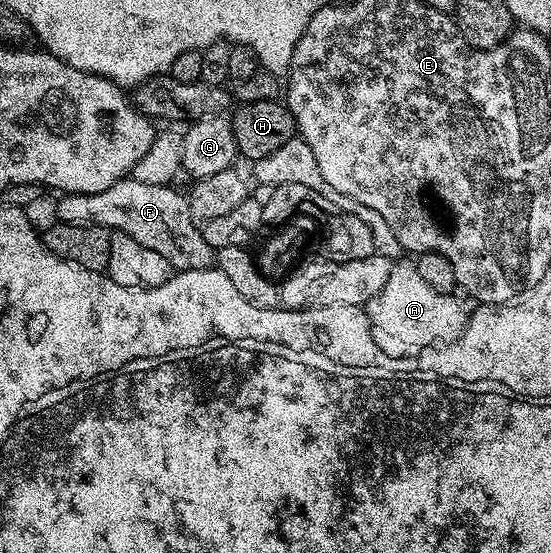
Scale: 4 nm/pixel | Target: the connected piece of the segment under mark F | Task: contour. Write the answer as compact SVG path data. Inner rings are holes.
M126 176L119 179L115 184L111 184L111 188L103 188L103 192L65 194L62 197L62 202L57 206L58 215L56 217L72 226L103 226L110 232L115 230L123 232L127 236L131 236L131 240L139 240L139 244L143 244L143 248L151 248L151 252L159 252L159 256L164 256L172 264L174 271L208 271L214 265L215 251L201 235L201 226L193 217L188 197L182 191L180 194L179 191L173 189L172 185L143 184L132 176Z

